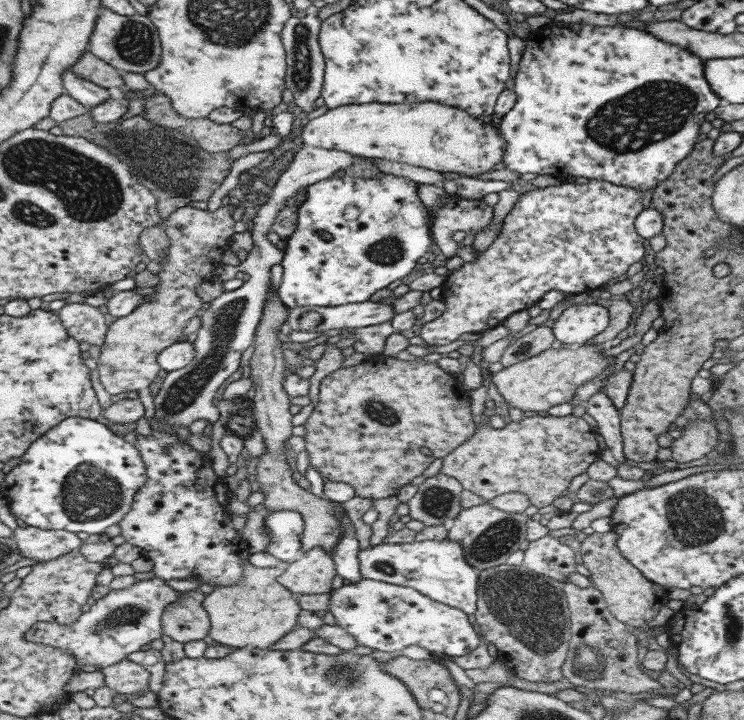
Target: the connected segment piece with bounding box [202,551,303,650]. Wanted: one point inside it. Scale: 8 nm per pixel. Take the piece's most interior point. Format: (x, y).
(258, 611)

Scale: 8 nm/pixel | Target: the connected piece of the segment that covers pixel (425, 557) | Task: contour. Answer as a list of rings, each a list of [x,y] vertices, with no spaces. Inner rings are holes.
[[[448,538],[444,540],[414,541],[404,544],[382,543],[359,550],[362,578],[388,582],[418,590],[427,598],[474,614],[478,603],[479,570],[470,566],[462,545]]]

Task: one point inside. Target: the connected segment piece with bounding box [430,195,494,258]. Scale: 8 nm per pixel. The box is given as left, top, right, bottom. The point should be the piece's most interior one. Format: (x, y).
(458, 213)

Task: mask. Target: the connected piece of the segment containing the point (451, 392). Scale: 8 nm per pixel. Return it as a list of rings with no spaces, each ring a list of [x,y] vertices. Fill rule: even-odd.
[[[380,353],[374,357],[362,361],[360,364],[347,368],[339,368],[328,374],[320,381],[319,386],[319,404],[314,407],[314,411],[308,420],[303,424],[306,434],[303,436],[305,440],[305,448],[310,457],[310,466],[318,470],[322,478],[328,478],[332,482],[344,482],[354,487],[356,496],[362,498],[372,498],[374,500],[386,498],[390,495],[397,495],[402,486],[411,484],[413,478],[422,475],[422,472],[430,466],[431,462],[436,458],[444,458],[450,454],[456,447],[466,442],[468,438],[476,432],[472,412],[471,398],[469,392],[465,389],[462,382],[449,372],[444,371],[437,362],[425,362],[422,359],[404,361],[396,359]],[[422,448],[428,448],[430,455],[424,454]]]

